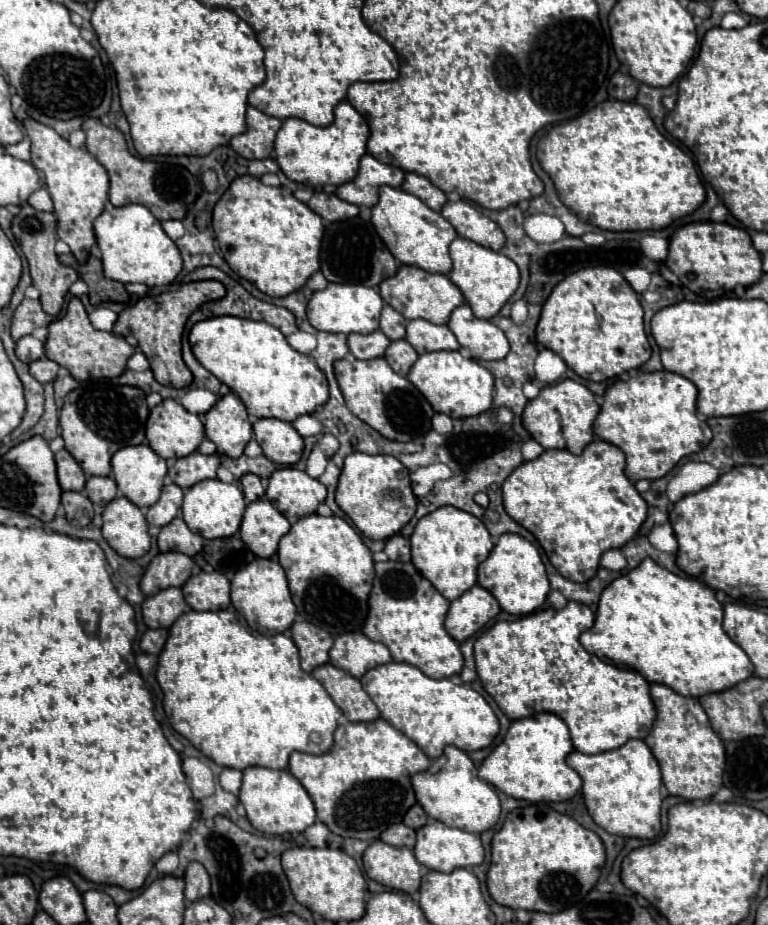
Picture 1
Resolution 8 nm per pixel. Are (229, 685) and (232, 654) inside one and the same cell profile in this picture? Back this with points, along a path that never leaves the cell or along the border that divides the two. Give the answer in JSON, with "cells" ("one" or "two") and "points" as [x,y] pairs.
{"cells":"one","points":[[224,669]]}

